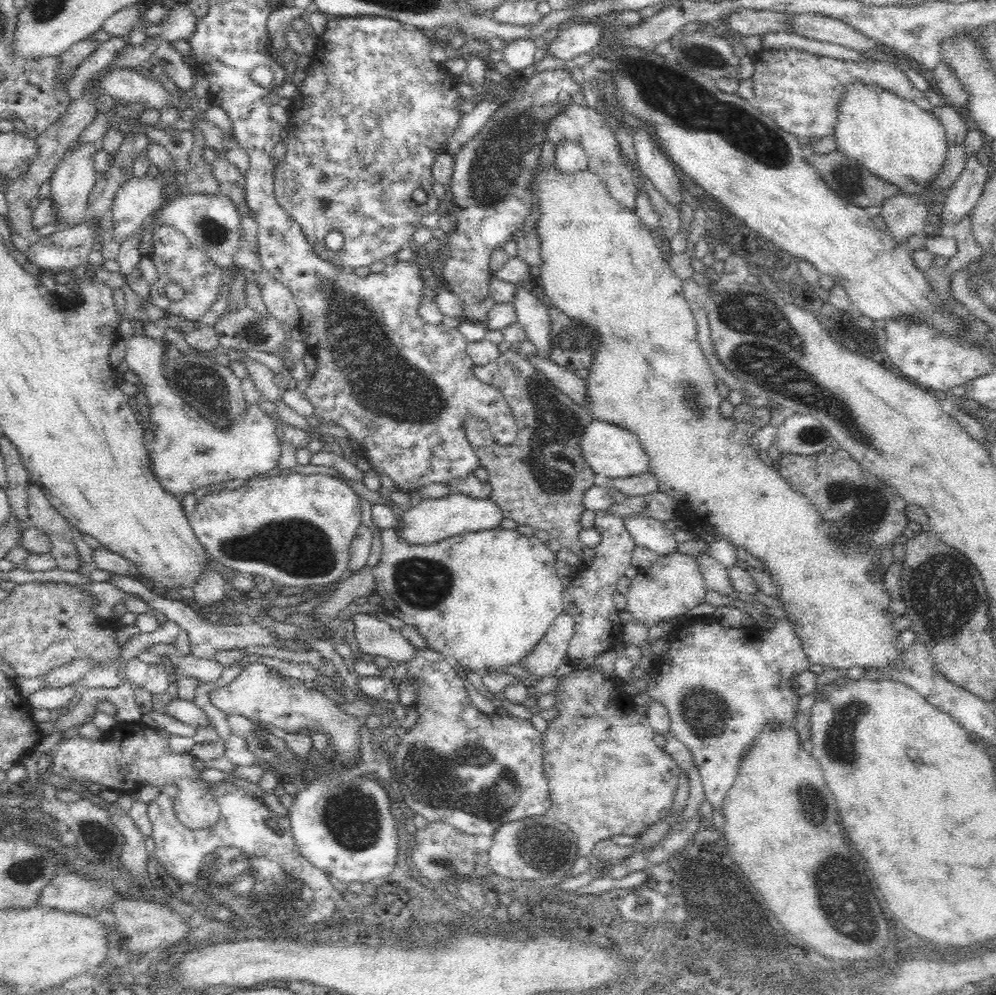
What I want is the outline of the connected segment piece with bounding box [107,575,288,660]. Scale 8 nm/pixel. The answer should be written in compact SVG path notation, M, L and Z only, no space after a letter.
M114 575L111 579L107 580L108 584L116 586L122 592L128 592L133 596L138 596L141 600L146 602L150 608L154 608L158 612L167 616L167 618L178 624L181 630L186 630L189 638L189 649L191 653L206 660L214 659L217 652L221 650L244 649L248 646L275 646L277 648L286 648L288 640L279 640L272 632L266 630L263 626L250 620L244 621L241 625L227 625L213 623L210 620L203 619L190 604L184 599L175 595L159 595L147 589L146 586L140 581L140 578L134 576Z

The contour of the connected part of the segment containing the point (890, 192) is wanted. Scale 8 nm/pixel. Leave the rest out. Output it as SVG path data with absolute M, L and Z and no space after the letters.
M836 150L828 154L808 153L808 164L814 167L820 178L828 185L834 194L850 204L866 208L867 206L882 206L886 200L900 194L899 188L874 176L865 166L849 159L844 153Z

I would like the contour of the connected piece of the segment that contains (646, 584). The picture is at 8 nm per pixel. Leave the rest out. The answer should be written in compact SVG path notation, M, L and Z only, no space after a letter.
M678 553L659 556L650 568L639 569L638 574L631 580L628 592L625 594L627 605L624 610L632 614L632 620L648 628L660 622L668 622L686 614L694 606L705 602L707 591L704 577L700 574L700 565L694 557Z

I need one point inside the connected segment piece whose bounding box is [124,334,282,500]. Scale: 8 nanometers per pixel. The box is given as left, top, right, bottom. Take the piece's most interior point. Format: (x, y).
(188, 452)

